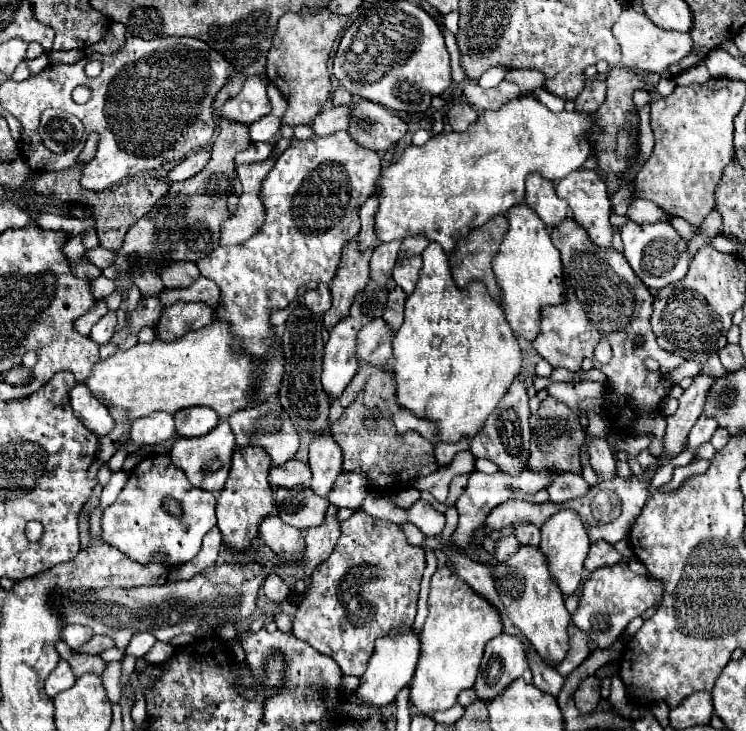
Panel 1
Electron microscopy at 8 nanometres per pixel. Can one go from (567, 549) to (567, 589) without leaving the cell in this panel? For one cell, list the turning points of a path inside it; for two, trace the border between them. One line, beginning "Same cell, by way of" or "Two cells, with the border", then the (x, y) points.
Same cell, by way of (556, 570)

